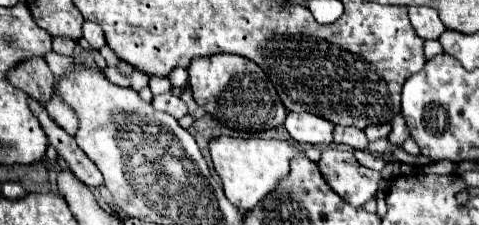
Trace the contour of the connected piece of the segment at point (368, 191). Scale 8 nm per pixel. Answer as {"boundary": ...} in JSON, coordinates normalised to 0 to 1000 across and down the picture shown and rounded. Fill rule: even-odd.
{"boundary":[[[672,671],[664,751],[689,840],[735,920],[760,920],[764,893],[781,884],[797,804],[793,760],[777,760],[752,733],[735,671]]]}

